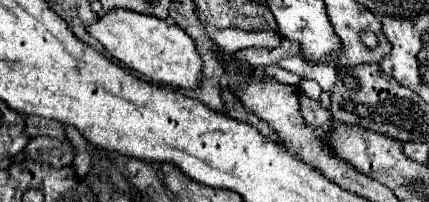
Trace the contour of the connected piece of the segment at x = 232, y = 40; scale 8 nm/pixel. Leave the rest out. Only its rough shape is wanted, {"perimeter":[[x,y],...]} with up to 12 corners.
{"perimeter":[[217,30],[211,40],[235,54],[249,46],[275,48],[281,36],[275,32]]}

